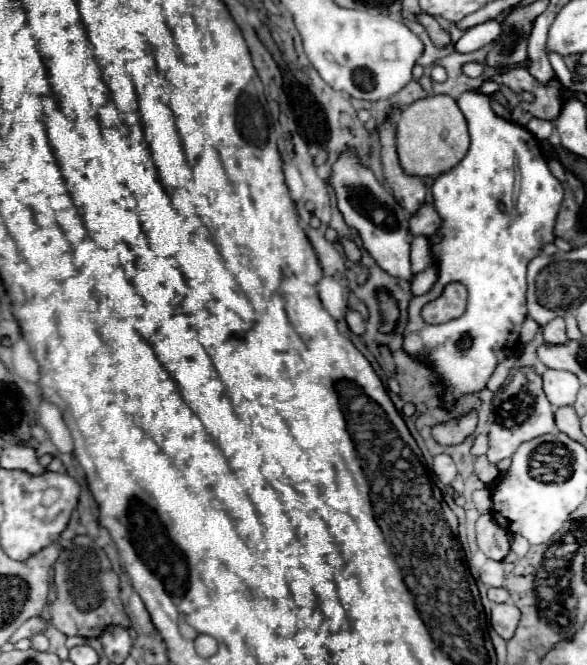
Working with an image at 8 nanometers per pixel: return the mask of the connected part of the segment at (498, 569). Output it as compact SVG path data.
M488 560L482 568L480 568L480 580L486 584L486 586L504 586L504 568L502 568L502 562L494 562L494 560Z

